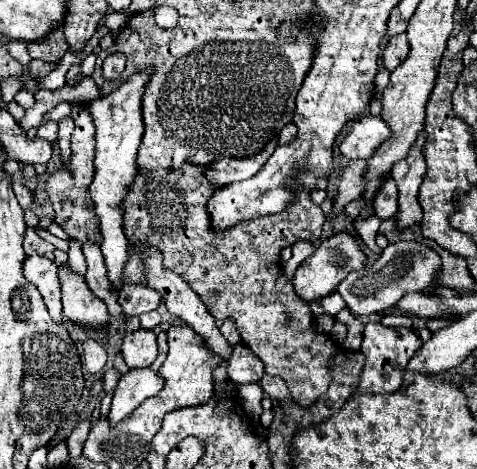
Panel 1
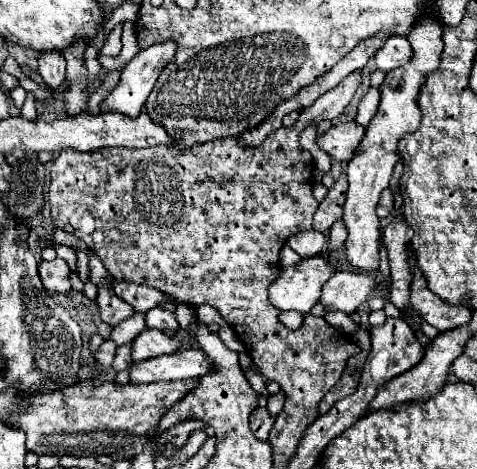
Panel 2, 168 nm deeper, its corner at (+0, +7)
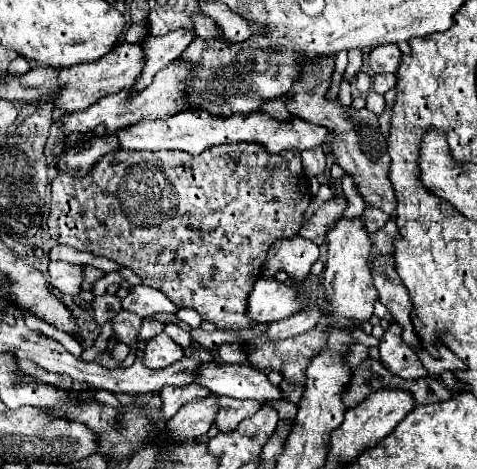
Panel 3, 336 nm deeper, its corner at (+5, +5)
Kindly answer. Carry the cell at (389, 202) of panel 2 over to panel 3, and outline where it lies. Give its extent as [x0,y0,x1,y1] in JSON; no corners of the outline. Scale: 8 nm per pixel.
[363,207,389,233]

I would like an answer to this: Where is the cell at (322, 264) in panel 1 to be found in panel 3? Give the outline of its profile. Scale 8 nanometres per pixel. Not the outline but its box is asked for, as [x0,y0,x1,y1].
[247,277,307,323]

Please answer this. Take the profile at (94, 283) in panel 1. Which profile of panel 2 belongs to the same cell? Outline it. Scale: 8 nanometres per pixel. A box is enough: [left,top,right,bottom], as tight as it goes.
[96,287,134,325]

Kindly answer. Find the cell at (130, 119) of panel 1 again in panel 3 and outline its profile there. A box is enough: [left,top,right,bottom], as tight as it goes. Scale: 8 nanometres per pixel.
[135,29,195,89]

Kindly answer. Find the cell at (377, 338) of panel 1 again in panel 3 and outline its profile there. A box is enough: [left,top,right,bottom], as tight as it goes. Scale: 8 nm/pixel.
[379,323,427,379]

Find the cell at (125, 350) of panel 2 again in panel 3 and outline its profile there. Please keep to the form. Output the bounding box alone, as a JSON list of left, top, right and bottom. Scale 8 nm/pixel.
[139,317,167,341]

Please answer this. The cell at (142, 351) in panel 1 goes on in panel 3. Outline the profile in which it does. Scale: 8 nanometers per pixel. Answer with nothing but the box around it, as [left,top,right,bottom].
[143,333,183,369]

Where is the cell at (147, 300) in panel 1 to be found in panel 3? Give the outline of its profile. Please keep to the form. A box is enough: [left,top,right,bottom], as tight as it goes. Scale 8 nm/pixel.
[123,285,179,317]

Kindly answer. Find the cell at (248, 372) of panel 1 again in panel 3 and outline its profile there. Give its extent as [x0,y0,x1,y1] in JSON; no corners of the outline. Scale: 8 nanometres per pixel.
[269,399,297,421]

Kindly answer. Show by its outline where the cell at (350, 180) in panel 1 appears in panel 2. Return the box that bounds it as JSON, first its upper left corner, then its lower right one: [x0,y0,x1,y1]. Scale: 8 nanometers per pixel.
[314,173,348,233]

